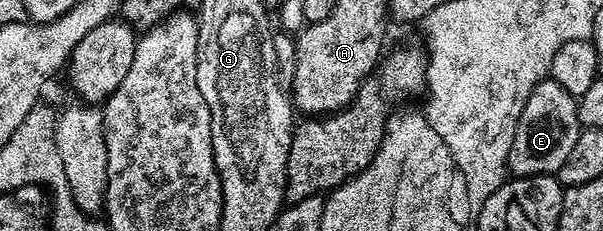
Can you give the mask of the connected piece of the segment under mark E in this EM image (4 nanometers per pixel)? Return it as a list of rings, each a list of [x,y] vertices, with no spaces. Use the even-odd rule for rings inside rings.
[[[550,77],[539,80],[539,84],[529,93],[529,101],[525,101],[525,109],[521,109],[521,117],[517,121],[517,129],[513,137],[513,145],[509,149],[507,170],[515,177],[530,177],[532,175],[555,175],[565,165],[573,145],[577,145],[581,126],[578,119],[578,105],[576,96],[569,93],[569,89],[561,89],[557,81]]]

